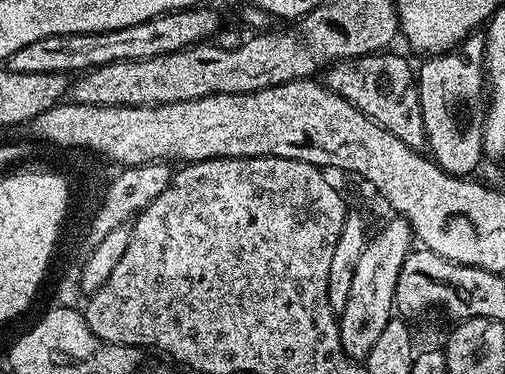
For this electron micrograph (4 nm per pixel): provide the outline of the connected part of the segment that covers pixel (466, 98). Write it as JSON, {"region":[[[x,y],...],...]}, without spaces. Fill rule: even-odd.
{"region":[[[481,35],[467,36],[458,47],[451,52],[443,52],[440,56],[423,59],[422,65],[417,65],[416,79],[418,82],[418,97],[424,114],[424,130],[428,143],[428,152],[434,163],[440,165],[450,176],[463,178],[474,174],[478,163],[483,163],[482,143],[484,142],[484,122],[488,107],[488,85],[484,67],[486,42]]]}

